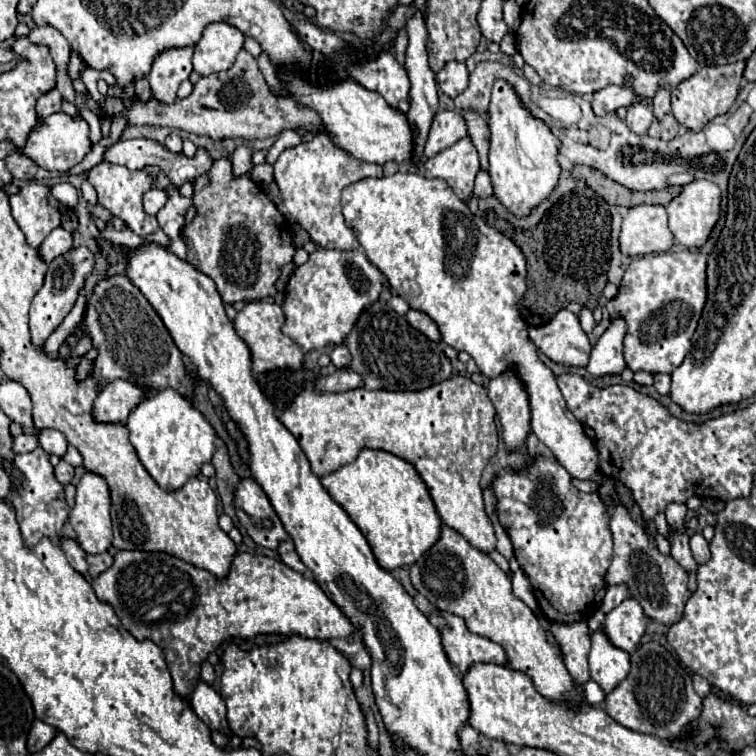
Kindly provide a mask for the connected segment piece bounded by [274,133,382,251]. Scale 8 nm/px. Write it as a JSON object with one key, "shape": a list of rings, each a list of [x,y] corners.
{"shape":[[[320,133],[314,139],[286,149],[274,163],[274,181],[282,191],[282,205],[278,207],[290,223],[300,223],[312,241],[324,249],[354,251],[360,247],[356,233],[346,225],[340,209],[340,191],[364,177],[380,177],[382,167],[360,161],[338,149],[328,135]]]}

